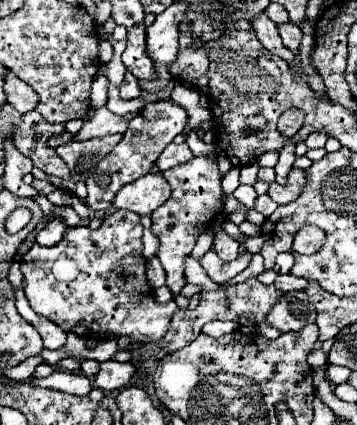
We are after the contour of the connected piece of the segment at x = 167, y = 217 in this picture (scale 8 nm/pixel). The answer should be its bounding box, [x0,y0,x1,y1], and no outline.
[151,154,225,296]

